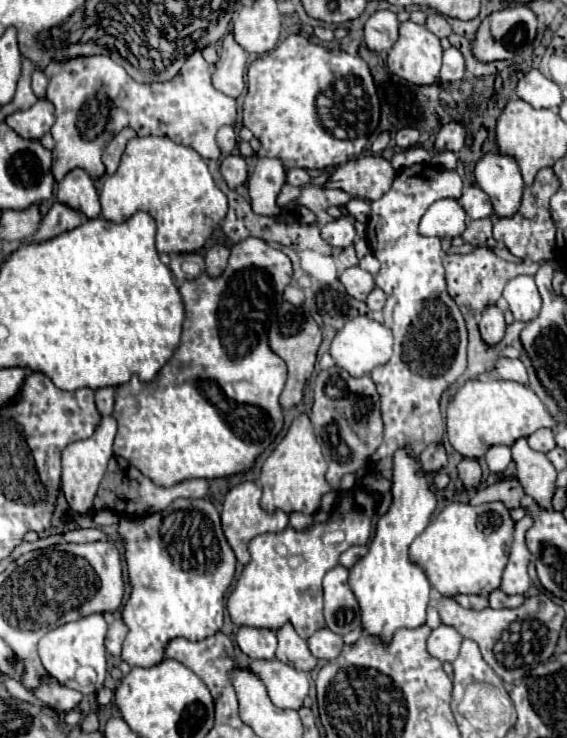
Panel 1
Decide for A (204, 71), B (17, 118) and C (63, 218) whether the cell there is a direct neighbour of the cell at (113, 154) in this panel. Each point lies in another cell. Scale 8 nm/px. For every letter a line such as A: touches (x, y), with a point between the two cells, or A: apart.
A: touches (110, 140)
B: apart
C: apart

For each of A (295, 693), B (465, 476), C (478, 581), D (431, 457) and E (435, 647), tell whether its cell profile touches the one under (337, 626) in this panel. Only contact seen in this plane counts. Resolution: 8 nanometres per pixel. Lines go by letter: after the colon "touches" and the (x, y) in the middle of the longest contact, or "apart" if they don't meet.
A: apart
B: apart
C: apart
D: apart
E: apart

